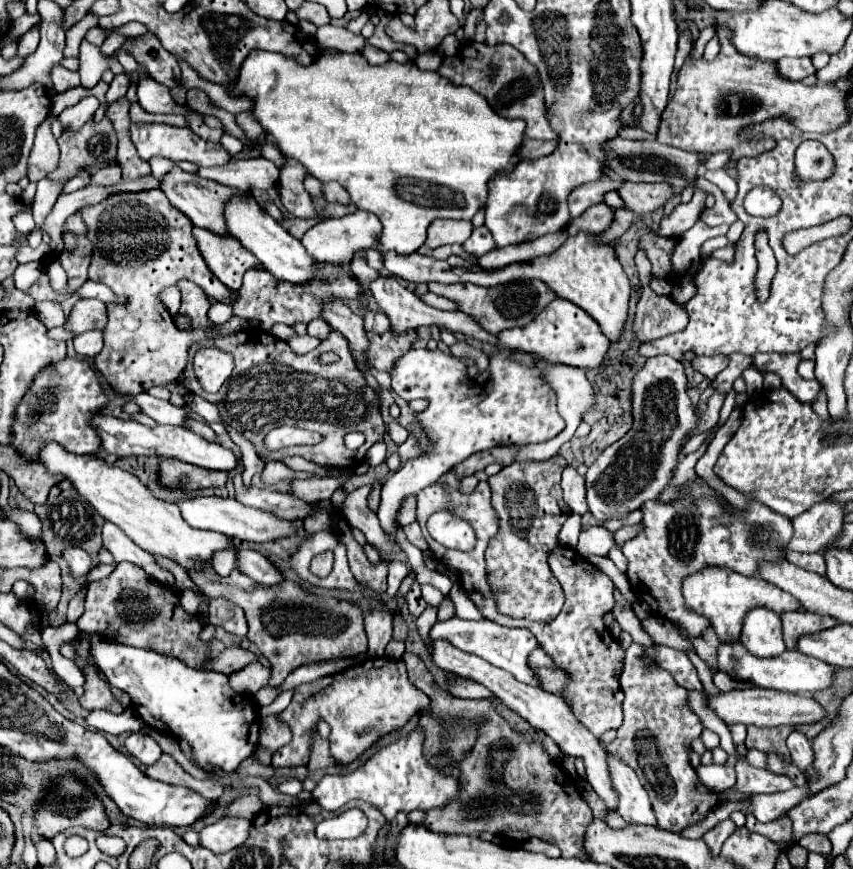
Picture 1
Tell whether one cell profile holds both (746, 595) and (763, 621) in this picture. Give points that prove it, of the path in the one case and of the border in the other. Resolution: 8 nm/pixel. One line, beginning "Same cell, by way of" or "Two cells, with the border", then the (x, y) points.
Two cells, with the border (740, 642), (743, 623), (749, 611), (759, 607), (766, 607), (774, 614), (779, 614), (780, 616)

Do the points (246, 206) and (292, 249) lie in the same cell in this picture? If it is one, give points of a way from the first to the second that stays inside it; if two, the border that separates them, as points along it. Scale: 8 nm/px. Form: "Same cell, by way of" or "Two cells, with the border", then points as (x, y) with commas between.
Same cell, by way of (271, 244)

